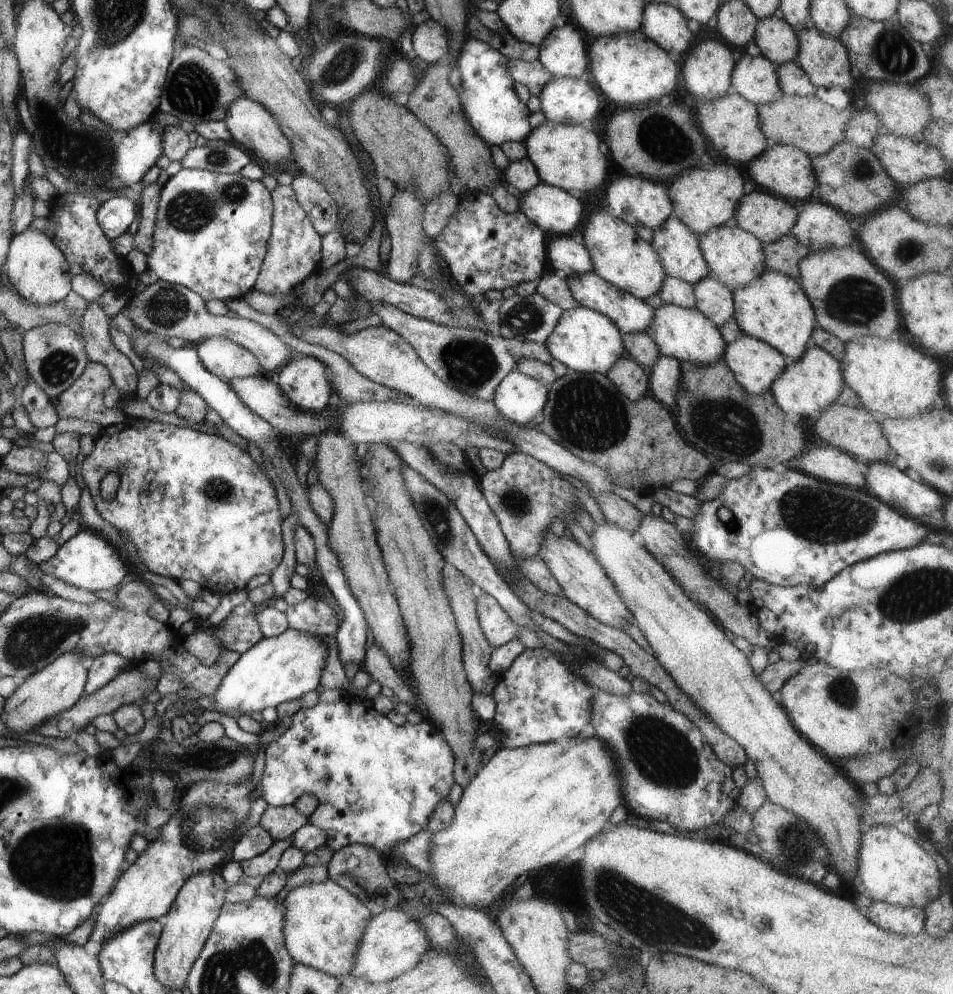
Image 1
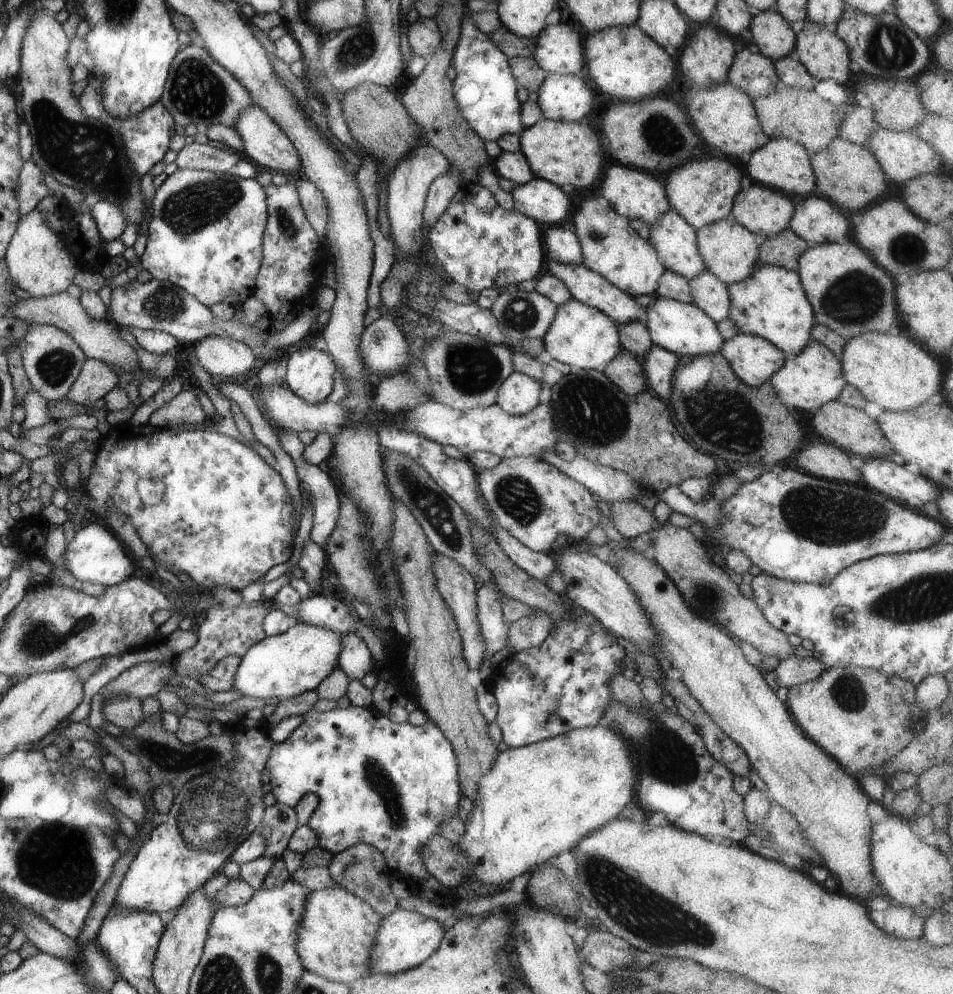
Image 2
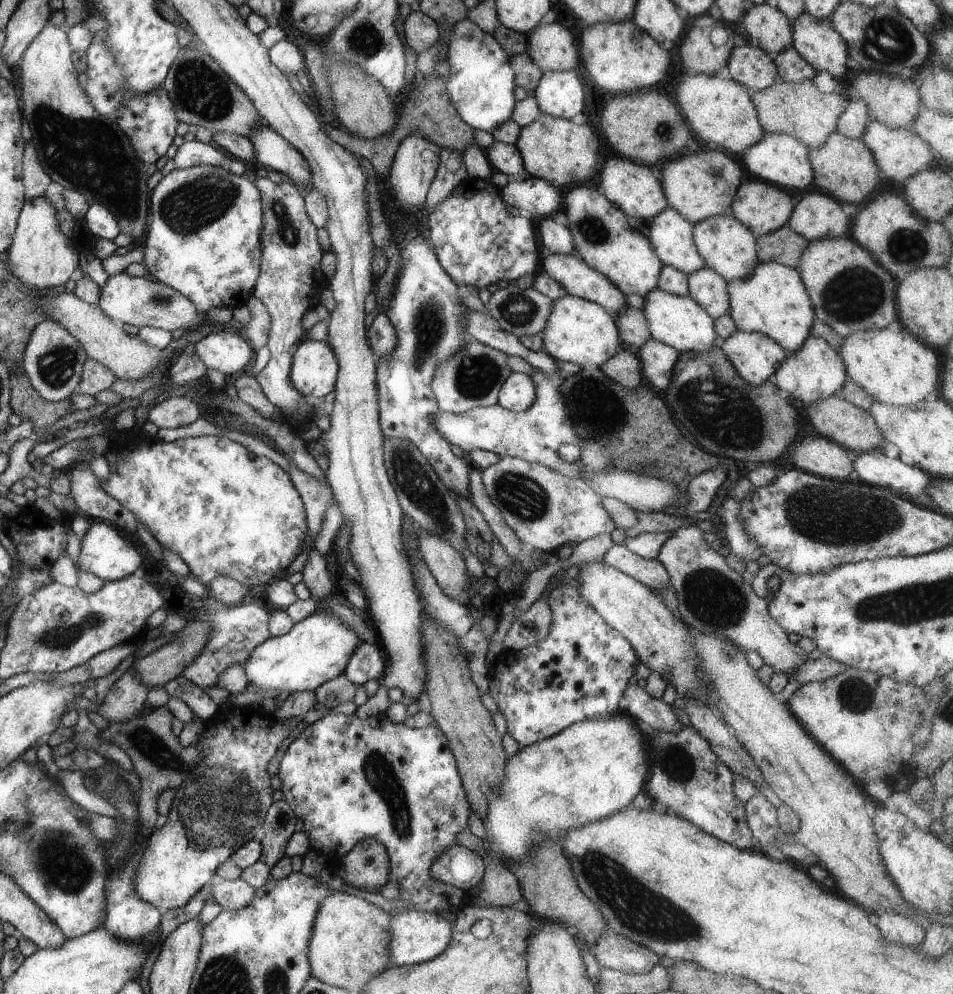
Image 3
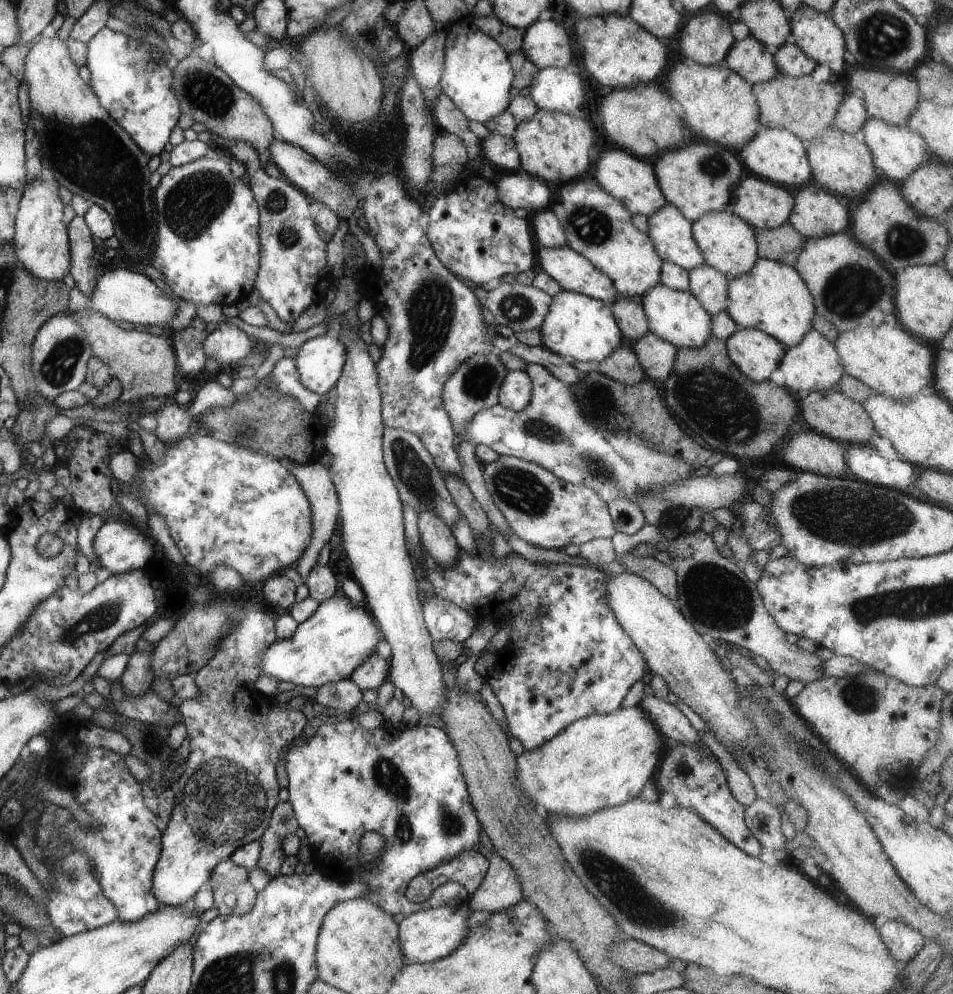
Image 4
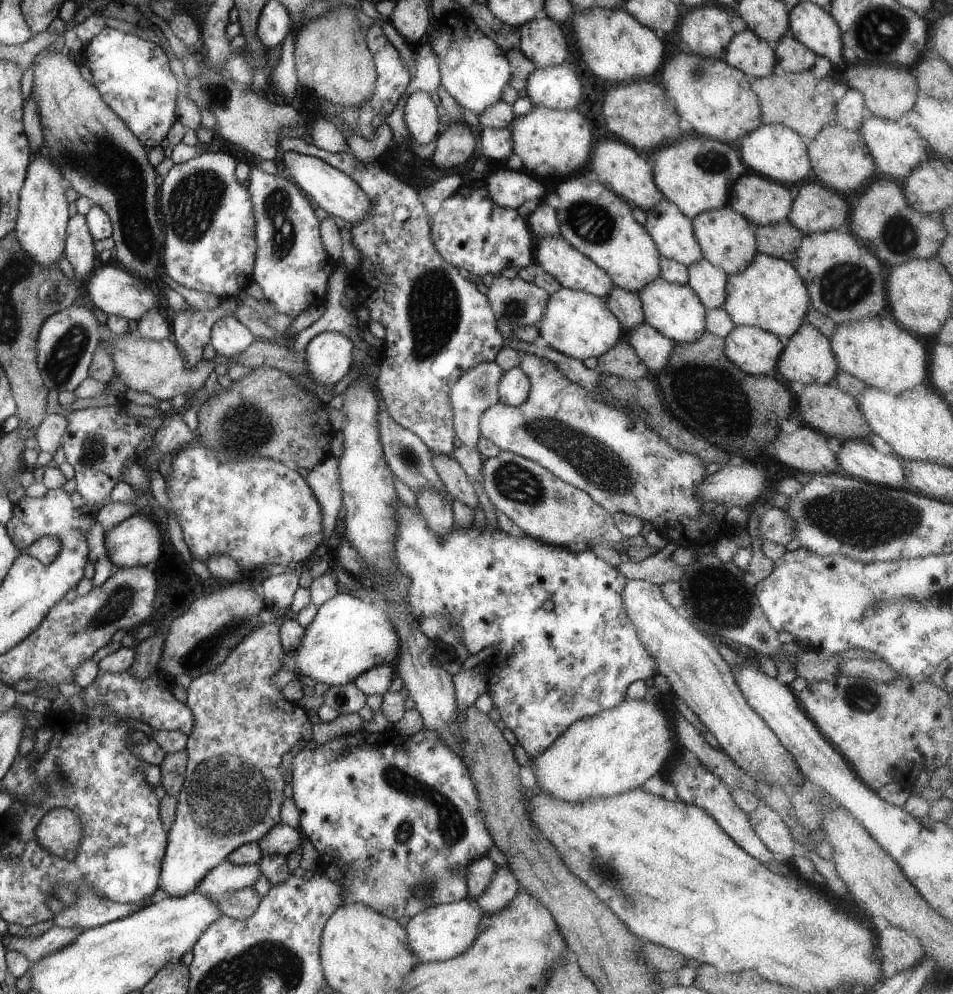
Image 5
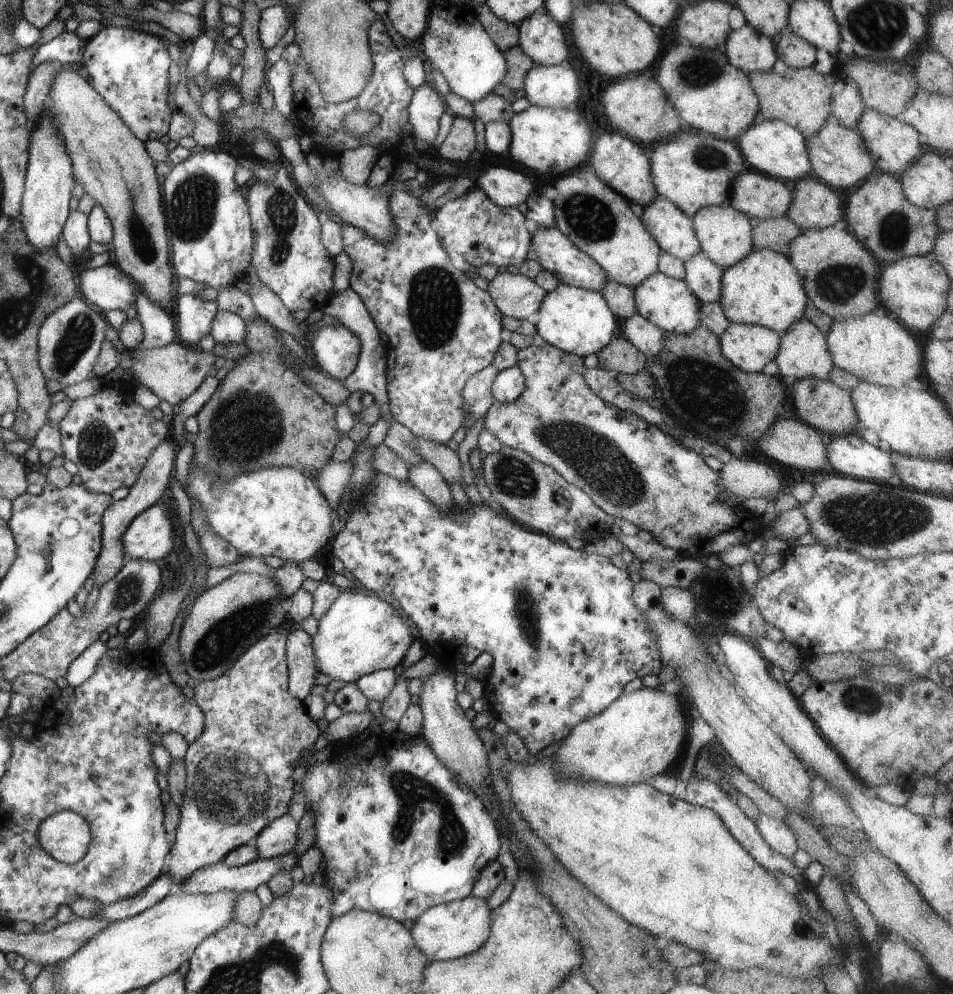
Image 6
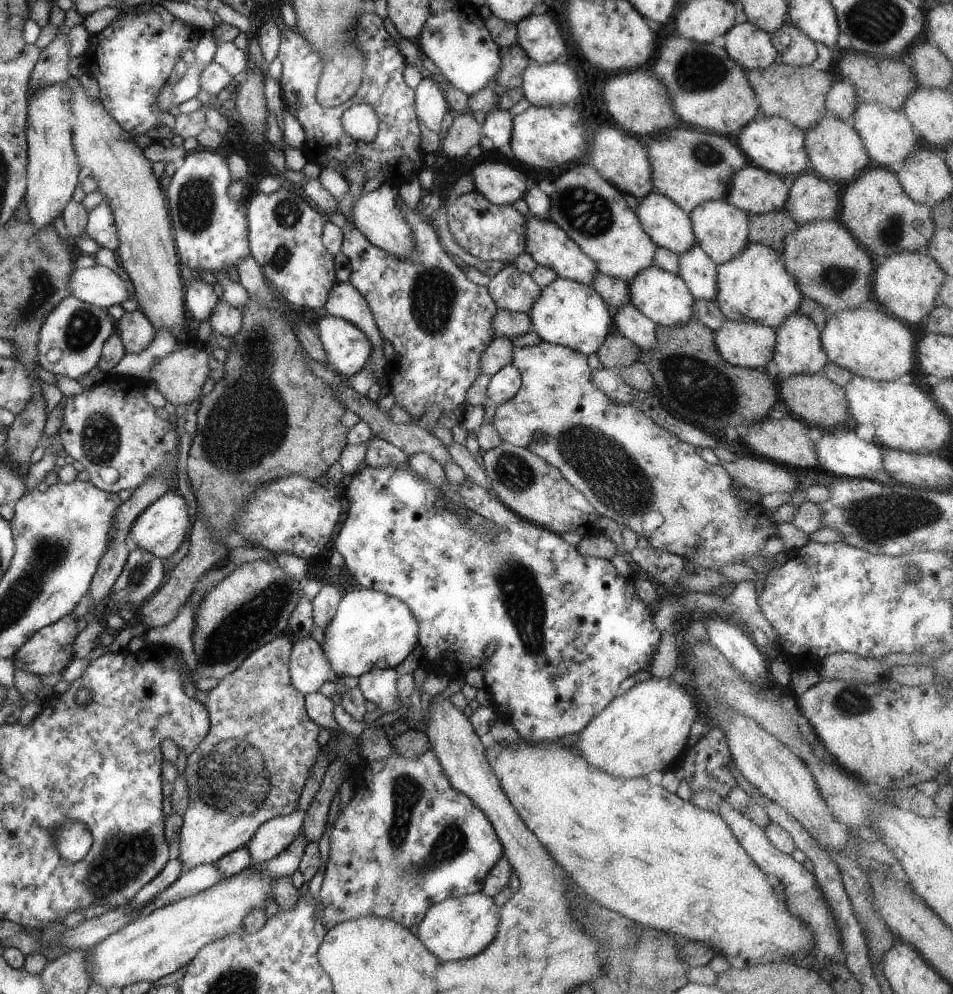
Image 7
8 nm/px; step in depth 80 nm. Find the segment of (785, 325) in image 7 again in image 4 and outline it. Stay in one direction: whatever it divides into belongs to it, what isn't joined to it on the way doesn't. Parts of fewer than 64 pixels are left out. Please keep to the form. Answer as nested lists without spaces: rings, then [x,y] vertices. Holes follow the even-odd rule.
[[[812,328],[804,334],[800,342],[785,351],[780,364],[769,379],[800,398],[812,391],[832,389],[844,374],[843,364],[840,362],[834,344],[821,332]]]

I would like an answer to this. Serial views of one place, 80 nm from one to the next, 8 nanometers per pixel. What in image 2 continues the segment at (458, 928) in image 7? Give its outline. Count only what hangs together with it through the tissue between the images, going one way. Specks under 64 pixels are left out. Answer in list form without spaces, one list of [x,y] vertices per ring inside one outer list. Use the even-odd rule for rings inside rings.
[[[399,907],[386,914],[380,920],[375,948],[371,955],[370,973],[395,974],[411,970],[427,960],[441,946],[445,933],[445,926],[438,920],[426,918],[418,912],[401,910]]]

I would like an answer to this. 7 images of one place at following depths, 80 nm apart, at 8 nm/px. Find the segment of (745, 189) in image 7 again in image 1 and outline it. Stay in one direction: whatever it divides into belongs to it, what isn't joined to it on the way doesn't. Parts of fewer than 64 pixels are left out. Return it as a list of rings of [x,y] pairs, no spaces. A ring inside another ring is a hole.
[[[755,188],[738,201],[734,221],[765,245],[791,234],[798,209],[782,197]]]

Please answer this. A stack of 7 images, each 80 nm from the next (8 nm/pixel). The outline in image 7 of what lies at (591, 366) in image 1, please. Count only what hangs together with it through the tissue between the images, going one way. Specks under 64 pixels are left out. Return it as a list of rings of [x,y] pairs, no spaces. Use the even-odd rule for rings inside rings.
[[[556,277],[547,287],[541,288],[540,296],[529,310],[531,328],[542,341],[562,345],[581,352],[587,357],[602,346],[604,339],[614,332],[610,306],[590,286]]]

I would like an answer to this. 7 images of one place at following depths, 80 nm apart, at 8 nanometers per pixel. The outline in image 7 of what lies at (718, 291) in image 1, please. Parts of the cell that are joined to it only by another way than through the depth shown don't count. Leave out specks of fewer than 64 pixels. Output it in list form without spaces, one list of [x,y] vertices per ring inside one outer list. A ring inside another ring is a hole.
[[[697,244],[679,254],[677,274],[688,285],[695,299],[715,300],[717,264]]]

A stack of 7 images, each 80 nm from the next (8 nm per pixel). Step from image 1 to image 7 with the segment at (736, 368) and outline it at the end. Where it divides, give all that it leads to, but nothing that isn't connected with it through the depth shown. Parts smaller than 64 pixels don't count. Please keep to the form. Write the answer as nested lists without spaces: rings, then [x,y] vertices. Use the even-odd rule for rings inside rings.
[[[725,319],[722,326],[713,332],[713,344],[719,355],[730,364],[745,369],[764,368],[773,360],[776,333],[772,327],[752,321],[733,321]]]

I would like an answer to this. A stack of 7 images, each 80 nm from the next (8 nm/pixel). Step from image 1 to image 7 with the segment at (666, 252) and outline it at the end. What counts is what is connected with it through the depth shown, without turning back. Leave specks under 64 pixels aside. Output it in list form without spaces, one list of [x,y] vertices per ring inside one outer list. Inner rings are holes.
[[[654,190],[638,201],[636,216],[639,218],[642,230],[646,232],[657,247],[667,248],[679,256],[679,254],[685,253],[697,244],[689,214],[685,213],[667,196]]]

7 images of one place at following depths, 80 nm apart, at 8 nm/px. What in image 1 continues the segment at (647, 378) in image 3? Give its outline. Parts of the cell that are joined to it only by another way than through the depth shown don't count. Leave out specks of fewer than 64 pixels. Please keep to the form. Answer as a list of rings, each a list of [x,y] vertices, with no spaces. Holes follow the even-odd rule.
[[[660,355],[652,365],[649,374],[649,392],[658,402],[662,402],[674,412],[676,390],[680,384],[681,362],[678,359]]]

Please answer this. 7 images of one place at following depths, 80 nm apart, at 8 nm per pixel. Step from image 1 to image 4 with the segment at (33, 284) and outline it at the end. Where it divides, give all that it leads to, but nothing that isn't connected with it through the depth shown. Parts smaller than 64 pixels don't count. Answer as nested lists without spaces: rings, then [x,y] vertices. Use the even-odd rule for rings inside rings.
[[[34,179],[28,181],[22,200],[19,202],[18,216],[15,218],[13,243],[17,248],[19,261],[36,278],[60,280],[71,268],[71,252],[68,252],[64,204],[58,194],[58,183]]]

